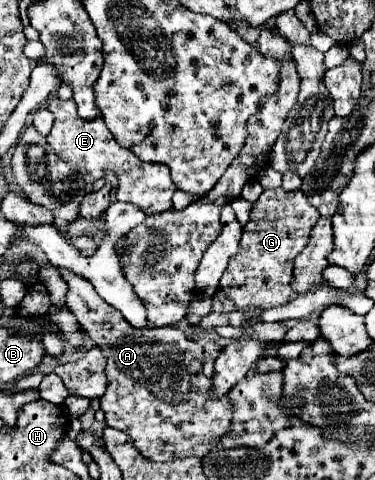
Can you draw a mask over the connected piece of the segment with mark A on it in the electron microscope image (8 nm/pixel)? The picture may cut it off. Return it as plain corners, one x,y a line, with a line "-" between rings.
66,268
58,270
68,284
68,310
78,318
78,324
86,330
86,334
96,342
96,346
100,346
102,354
106,356
108,386
104,396
100,398
100,408
106,414
106,424
110,428
126,432
132,438
134,446
140,450
140,454
154,462
168,462
186,456
206,456
212,450
212,446
216,446
220,438
232,428
234,408
228,394
222,398
212,396
212,380
202,374
202,346
174,326
134,328
114,306
106,304
98,296
94,286
86,278

